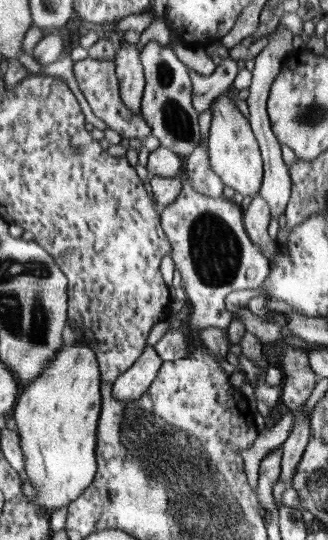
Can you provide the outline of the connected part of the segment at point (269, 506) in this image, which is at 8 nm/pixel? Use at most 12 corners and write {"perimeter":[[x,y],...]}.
{"perimeter":[[283,450],[260,461],[255,495],[263,509],[279,510],[273,487],[279,481]]}

